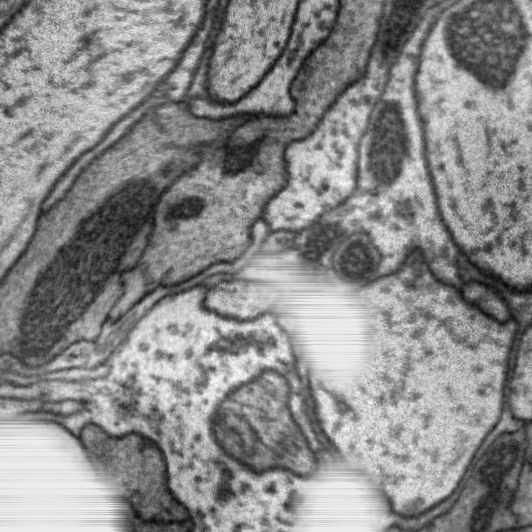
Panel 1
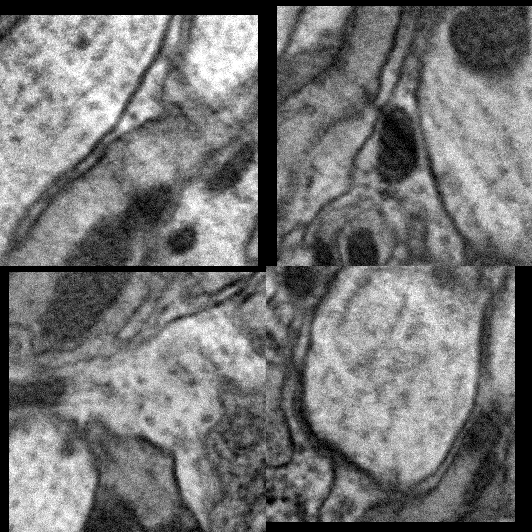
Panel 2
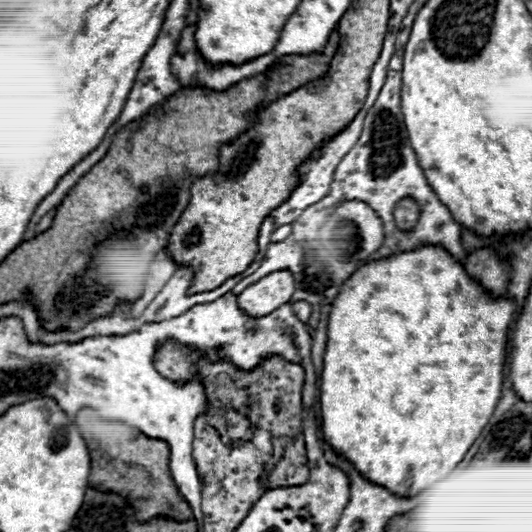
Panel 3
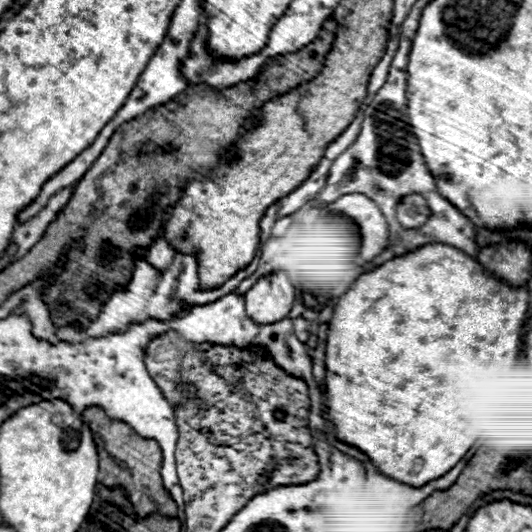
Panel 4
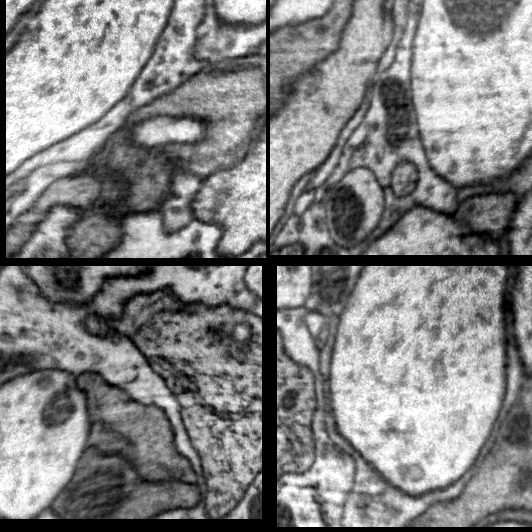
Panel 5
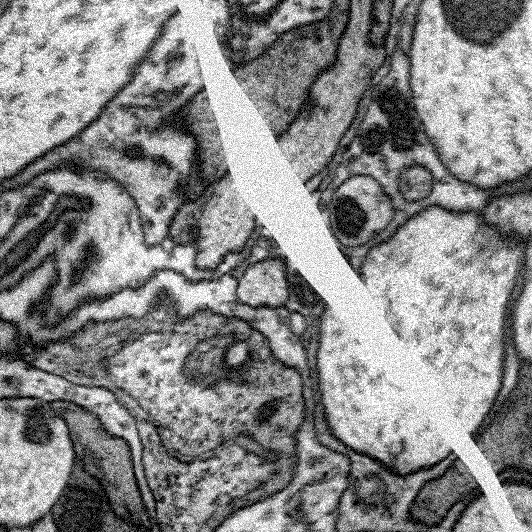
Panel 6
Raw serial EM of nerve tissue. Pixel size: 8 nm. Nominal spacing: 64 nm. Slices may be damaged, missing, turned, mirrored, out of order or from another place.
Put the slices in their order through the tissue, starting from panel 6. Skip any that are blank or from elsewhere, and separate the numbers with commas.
6, 5, 4, 3, 2, 1

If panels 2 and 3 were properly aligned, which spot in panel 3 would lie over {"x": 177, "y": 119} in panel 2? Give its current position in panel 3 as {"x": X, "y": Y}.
{"x": 181, "y": 100}

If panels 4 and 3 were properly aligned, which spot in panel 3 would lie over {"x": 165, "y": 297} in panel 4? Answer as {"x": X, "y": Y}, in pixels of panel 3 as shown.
{"x": 164, "y": 294}

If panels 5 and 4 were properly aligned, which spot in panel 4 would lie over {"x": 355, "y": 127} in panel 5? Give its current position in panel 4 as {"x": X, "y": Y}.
{"x": 343, "y": 150}

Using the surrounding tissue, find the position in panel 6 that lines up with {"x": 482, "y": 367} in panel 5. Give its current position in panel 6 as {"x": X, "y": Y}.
{"x": 477, "y": 366}

